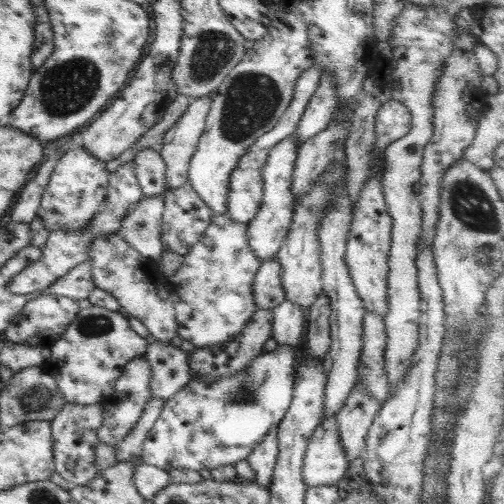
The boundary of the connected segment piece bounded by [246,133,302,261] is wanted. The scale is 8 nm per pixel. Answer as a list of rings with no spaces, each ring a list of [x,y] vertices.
[[[294,133],[288,138],[283,138],[274,148],[270,148],[266,165],[261,172],[262,183],[264,183],[262,204],[259,206],[258,214],[252,218],[251,222],[248,222],[246,237],[248,237],[250,247],[254,249],[254,254],[262,261],[272,260],[272,257],[276,256],[290,230],[296,206],[291,179],[298,158],[297,151],[301,143],[298,135],[294,137]]]

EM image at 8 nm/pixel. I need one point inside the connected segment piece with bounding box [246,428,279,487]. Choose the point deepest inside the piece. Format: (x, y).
(262, 459)

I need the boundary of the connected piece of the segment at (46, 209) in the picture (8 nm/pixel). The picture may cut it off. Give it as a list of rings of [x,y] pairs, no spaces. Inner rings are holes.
[[[77,138],[70,140],[64,154],[54,162],[48,186],[43,190],[40,208],[36,217],[40,217],[45,226],[52,231],[78,231],[86,227],[92,217],[100,212],[108,192],[110,172],[106,170],[106,162],[88,154],[88,149],[80,145]]]

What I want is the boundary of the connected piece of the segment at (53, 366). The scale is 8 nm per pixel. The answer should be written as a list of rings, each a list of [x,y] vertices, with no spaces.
[[[92,305],[80,309],[60,338],[53,341],[49,347],[50,357],[45,361],[42,370],[54,378],[66,402],[78,405],[101,403],[116,389],[117,379],[122,375],[126,364],[138,356],[143,356],[149,343],[150,338],[143,338],[132,330],[124,312],[114,312],[102,306]]]

